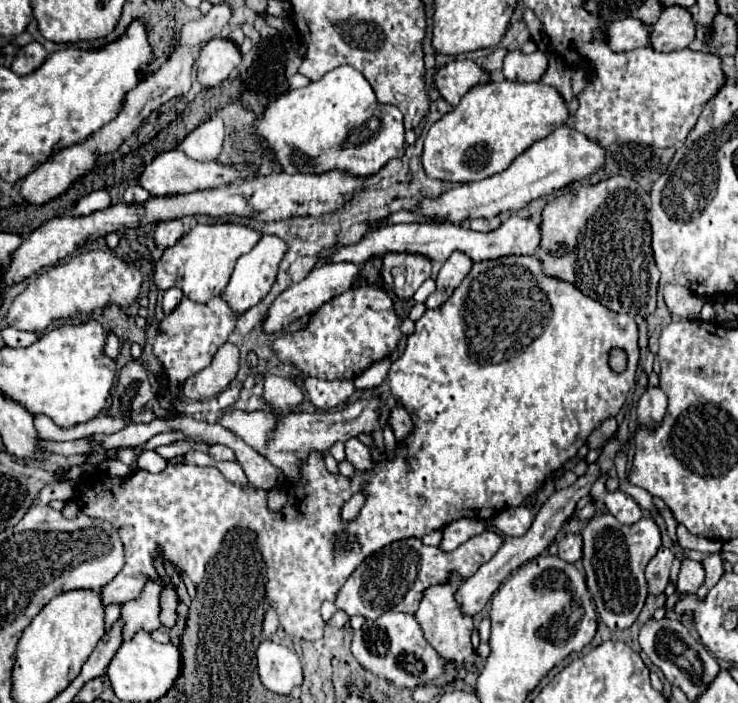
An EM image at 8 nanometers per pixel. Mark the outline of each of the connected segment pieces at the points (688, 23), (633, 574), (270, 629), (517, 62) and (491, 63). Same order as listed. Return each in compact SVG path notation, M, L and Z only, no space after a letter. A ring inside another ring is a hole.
M665 7L659 21L651 27L651 47L657 51L685 49L695 39L695 21L685 7Z
M603 513L603 515L597 515L585 523L585 527L581 529L581 537L583 537L583 567L587 573L587 587L593 595L593 601L595 601L601 621L609 629L631 627L633 621L637 619L637 615L641 613L645 599L647 599L647 583L645 583L643 571L645 571L649 559L661 547L661 529L659 529L657 521L653 517L645 517L645 519L637 521L635 525L627 527L627 525L621 525L611 513Z
M269 609L267 615L265 615L265 621L263 621L263 639L271 639L273 633L277 631L277 627L279 627L277 615L275 615L273 609Z
M513 49L507 53L505 57L505 67L503 67L503 75L509 81L517 81L517 83L533 83L533 81L541 81L541 77L547 71L547 55L543 51L535 51L531 55L521 53L519 49Z
M495 49L495 51L487 57L487 61L483 63L483 69L487 69L487 71L497 71L497 69L501 69L501 67L503 67L503 57L505 57L505 49Z

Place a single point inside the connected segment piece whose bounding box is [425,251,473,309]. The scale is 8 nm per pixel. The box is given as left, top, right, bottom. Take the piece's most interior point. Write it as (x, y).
(455, 269)

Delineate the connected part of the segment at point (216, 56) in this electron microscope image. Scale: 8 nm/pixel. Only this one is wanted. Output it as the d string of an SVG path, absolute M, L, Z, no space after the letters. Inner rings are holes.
M211 39L197 59L197 81L203 87L217 87L221 85L233 69L241 63L241 53L237 45L229 39Z

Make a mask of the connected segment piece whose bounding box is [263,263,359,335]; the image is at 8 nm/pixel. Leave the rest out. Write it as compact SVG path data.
M325 263L321 267L315 267L303 281L287 287L269 307L269 313L263 321L263 329L265 333L273 335L283 331L291 321L295 321L297 317L305 317L309 313L313 313L317 307L321 307L323 303L327 303L329 299L343 295L347 289L351 289L351 285L359 279L359 265L355 263Z

